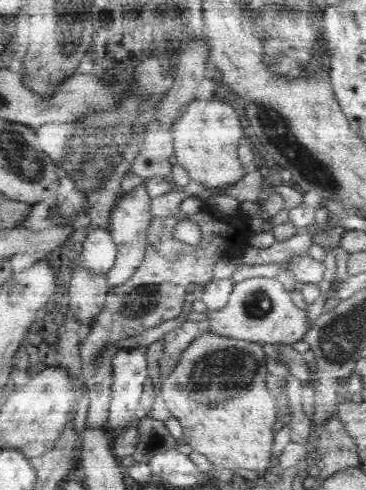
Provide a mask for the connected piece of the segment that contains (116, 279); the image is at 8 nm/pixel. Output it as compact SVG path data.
M142 183L131 193L122 194L111 212L108 230L116 246L116 262L113 268L107 272L107 282L110 288L121 286L123 282L133 277L144 259L147 248L147 230L152 221L151 202L152 199L147 193L147 187Z

